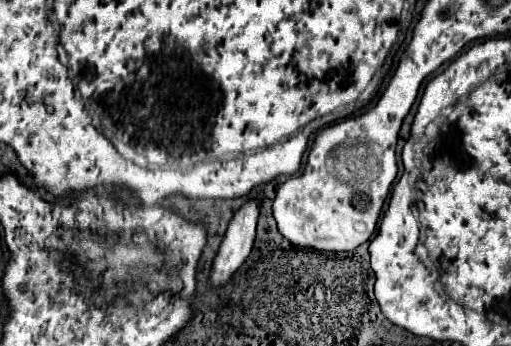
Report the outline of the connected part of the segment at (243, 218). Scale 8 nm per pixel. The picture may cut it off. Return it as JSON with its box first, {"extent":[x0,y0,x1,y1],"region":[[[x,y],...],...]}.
{"extent":[209,199,261,287],"region":[[[249,199],[233,215],[233,219],[227,227],[225,239],[219,247],[219,253],[213,261],[213,269],[209,273],[209,281],[213,287],[221,287],[231,277],[231,273],[235,273],[239,269],[239,265],[251,253],[251,247],[255,241],[259,209],[261,209],[261,201]]]}

